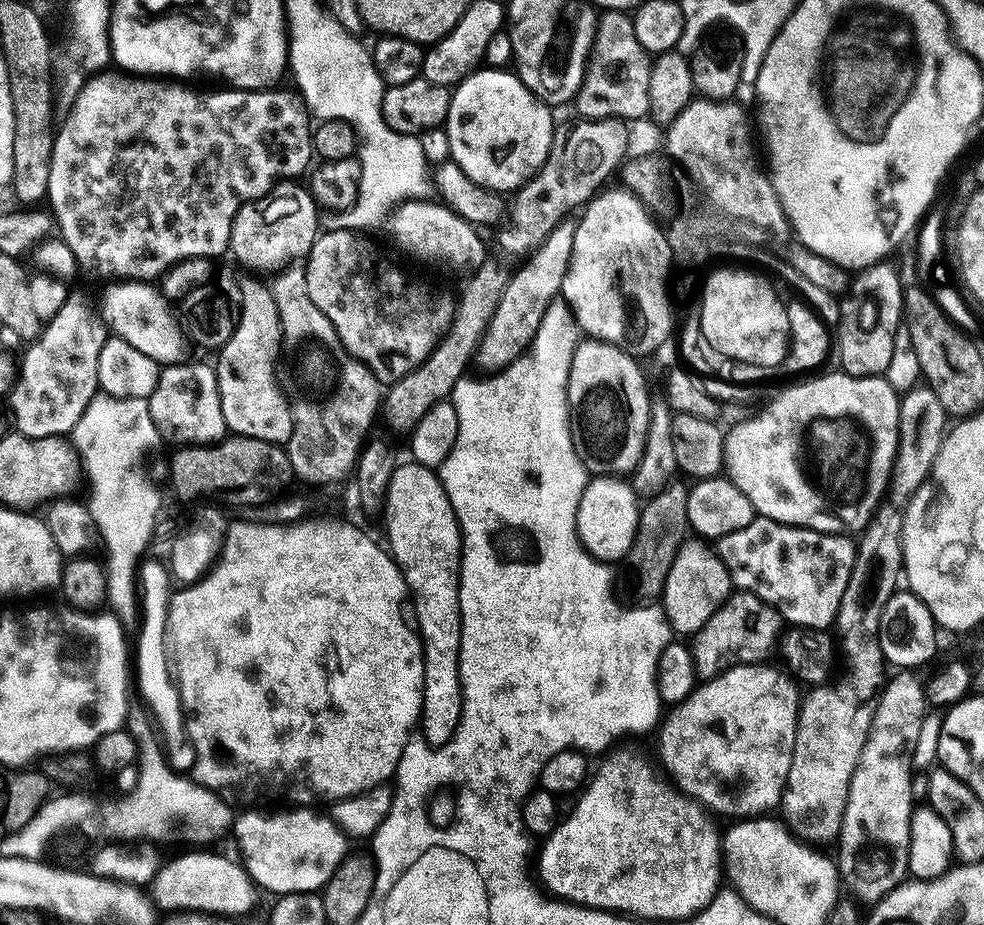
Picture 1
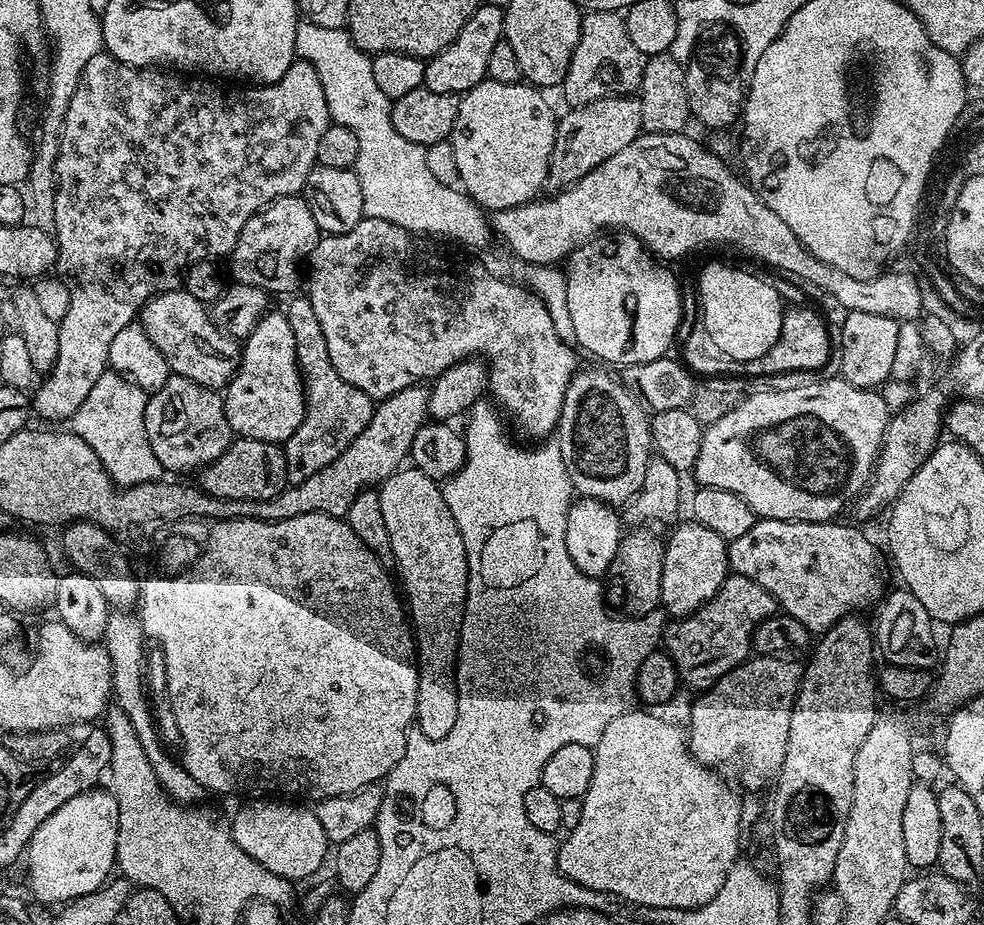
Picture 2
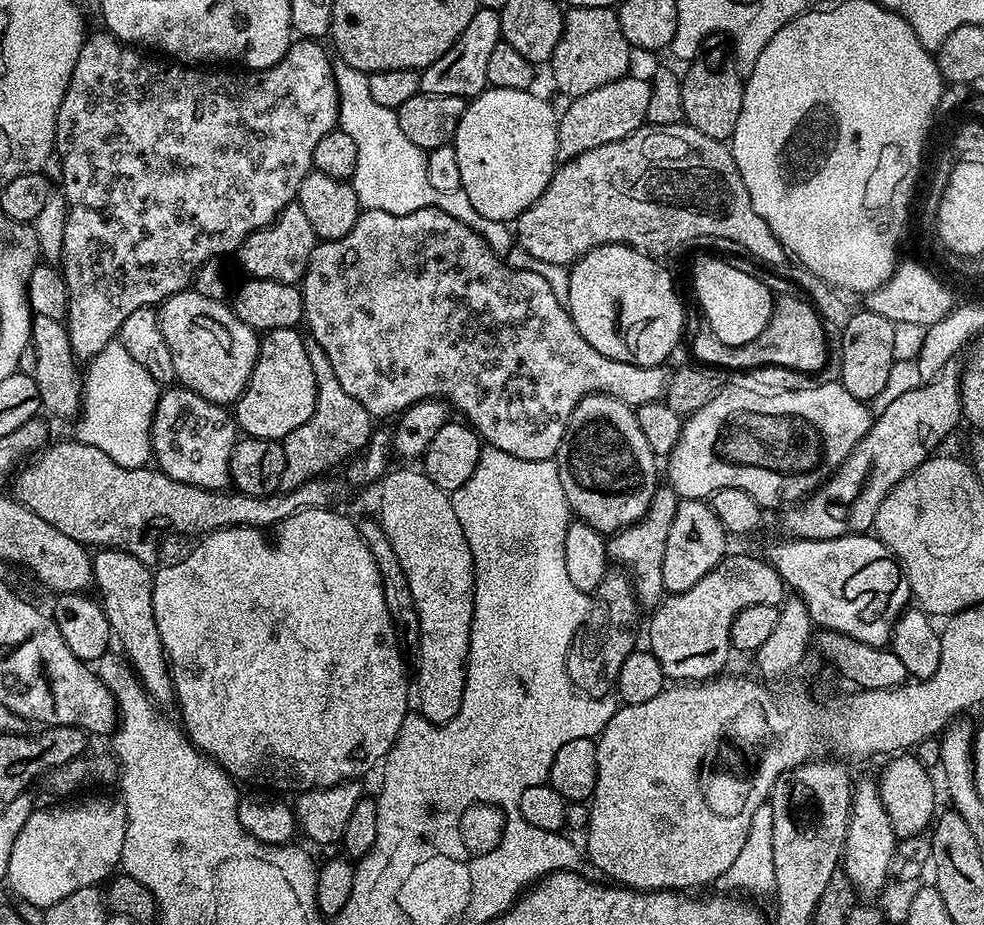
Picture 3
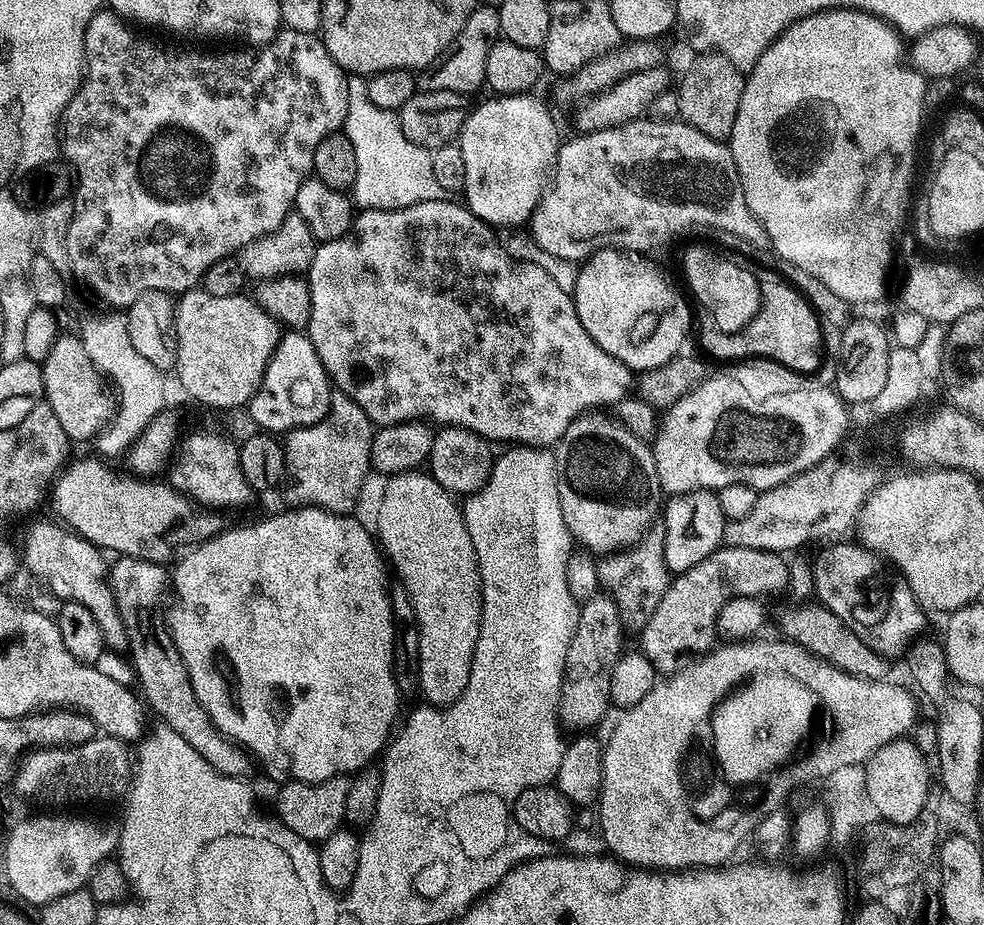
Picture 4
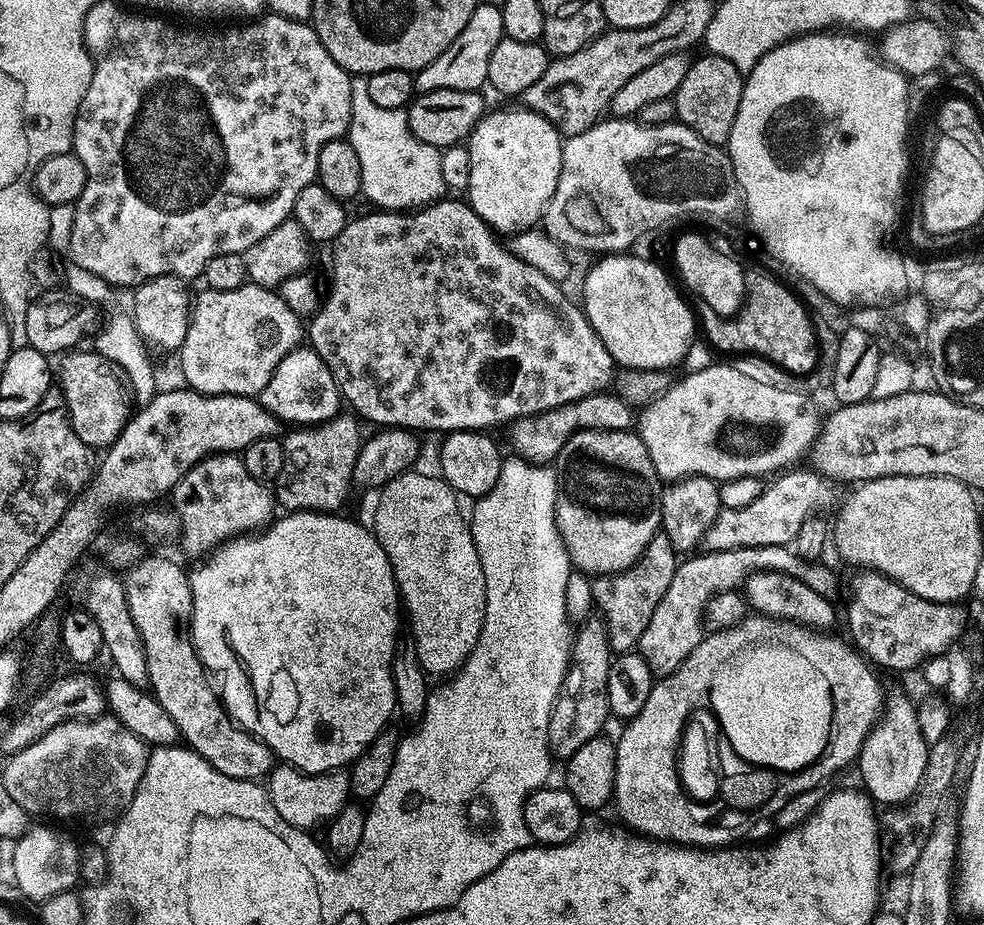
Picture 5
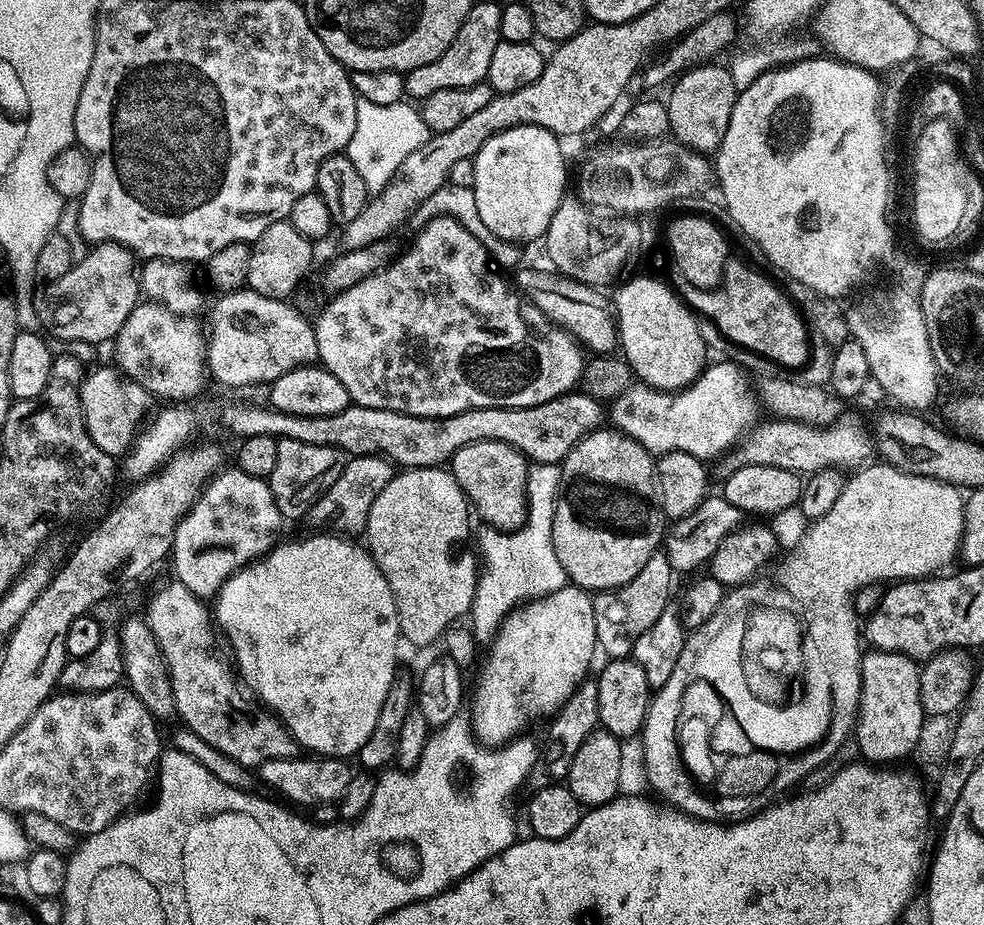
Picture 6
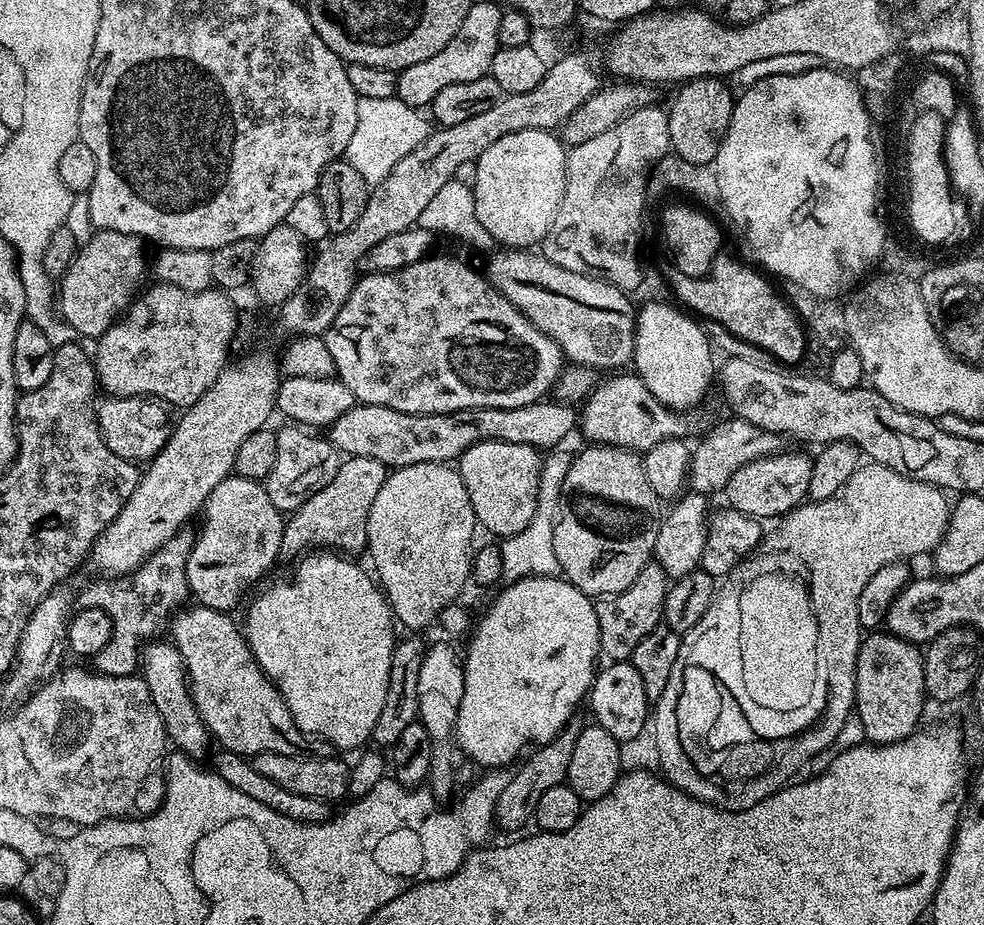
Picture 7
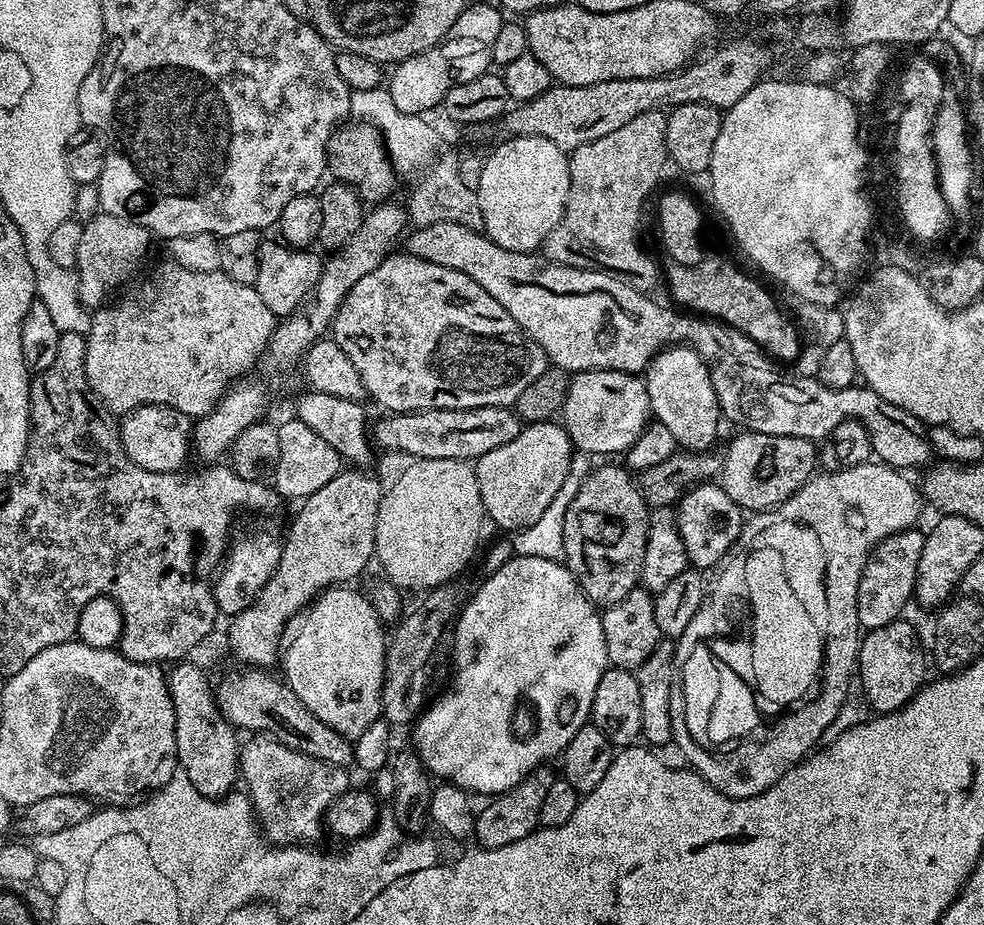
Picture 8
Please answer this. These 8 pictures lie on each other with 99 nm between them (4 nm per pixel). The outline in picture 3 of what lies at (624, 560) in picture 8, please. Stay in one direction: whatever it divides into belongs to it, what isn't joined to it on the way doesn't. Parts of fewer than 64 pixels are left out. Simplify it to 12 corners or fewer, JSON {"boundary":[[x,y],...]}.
{"boundary":[[584,396],[554,463],[601,534],[646,514],[658,458],[633,405]]}

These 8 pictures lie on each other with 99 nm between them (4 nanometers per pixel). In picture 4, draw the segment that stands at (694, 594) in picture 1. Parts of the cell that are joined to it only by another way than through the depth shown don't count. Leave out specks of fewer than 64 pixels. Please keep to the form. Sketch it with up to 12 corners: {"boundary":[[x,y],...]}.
{"boundary":[[706,488],[663,505],[669,573],[724,544],[722,506]]}

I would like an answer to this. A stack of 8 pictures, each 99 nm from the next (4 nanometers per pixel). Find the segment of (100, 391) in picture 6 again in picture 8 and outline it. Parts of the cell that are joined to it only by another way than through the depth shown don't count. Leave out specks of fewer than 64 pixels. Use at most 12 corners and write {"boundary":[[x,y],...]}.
{"boundary":[[161,404],[127,413],[122,450],[142,470],[179,472],[193,417]]}

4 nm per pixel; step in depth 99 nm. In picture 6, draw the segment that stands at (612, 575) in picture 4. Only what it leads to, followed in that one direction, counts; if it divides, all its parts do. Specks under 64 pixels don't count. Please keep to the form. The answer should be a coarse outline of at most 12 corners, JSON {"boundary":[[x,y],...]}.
{"boundary":[[663,550],[592,596],[601,653],[631,657],[672,601]]}

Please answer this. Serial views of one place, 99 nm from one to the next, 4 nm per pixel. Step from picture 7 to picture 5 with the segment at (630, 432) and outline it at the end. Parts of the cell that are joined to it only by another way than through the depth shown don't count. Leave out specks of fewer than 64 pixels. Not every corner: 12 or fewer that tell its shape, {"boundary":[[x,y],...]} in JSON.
{"boundary":[[731,363],[642,409],[661,481],[787,469],[818,416]]}

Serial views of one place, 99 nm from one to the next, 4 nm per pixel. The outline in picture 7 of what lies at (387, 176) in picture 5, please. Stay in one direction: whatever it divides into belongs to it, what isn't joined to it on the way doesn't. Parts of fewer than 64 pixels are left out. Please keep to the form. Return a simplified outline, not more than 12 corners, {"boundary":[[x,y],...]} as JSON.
{"boundary":[[396,95],[360,98],[346,159],[374,186],[430,131]]}

